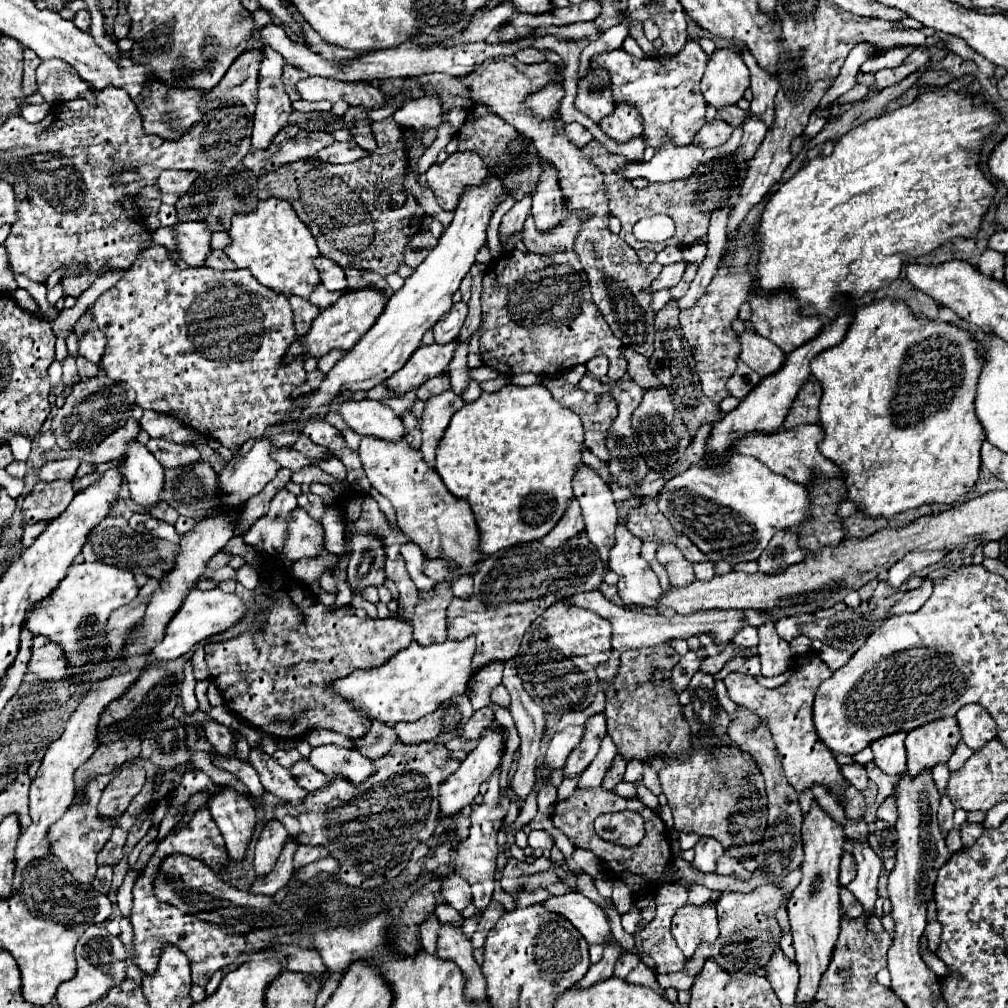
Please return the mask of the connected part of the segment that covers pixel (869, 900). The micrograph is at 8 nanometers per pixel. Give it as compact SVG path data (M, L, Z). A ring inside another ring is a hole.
M854 843L852 853L854 853L854 859L858 863L858 875L848 885L848 889L862 903L864 915L872 915L874 913L874 903L878 899L878 893L876 893L878 889L876 887L878 887L878 875L882 871L882 861L878 859L878 855L866 843L864 845Z

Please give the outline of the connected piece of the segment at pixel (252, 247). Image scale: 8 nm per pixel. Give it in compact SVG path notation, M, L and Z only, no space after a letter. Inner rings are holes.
M268 199L260 201L258 209L248 215L234 215L232 227L228 231L232 237L232 245L226 247L226 255L242 269L250 269L252 275L266 285L268 289L284 295L284 297L302 297L308 299L320 283L318 269L314 259L320 257L318 245L310 233L310 229L298 219L292 205L284 199Z

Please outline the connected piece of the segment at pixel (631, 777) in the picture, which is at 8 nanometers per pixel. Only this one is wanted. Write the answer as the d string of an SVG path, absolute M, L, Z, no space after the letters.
M628 761L626 773L624 773L624 781L636 785L642 781L642 763L640 761Z

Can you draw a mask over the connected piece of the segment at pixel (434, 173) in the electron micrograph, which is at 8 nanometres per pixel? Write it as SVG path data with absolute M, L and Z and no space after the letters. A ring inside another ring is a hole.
M454 153L442 165L428 169L428 185L444 211L454 211L462 191L470 185L484 183L488 169L476 153Z

